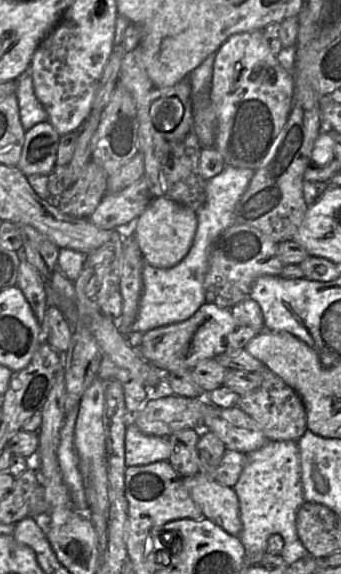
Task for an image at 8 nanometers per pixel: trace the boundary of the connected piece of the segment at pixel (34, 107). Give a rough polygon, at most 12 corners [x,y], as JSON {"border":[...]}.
{"border":[[30,67],[16,81],[24,131],[47,121]]}

